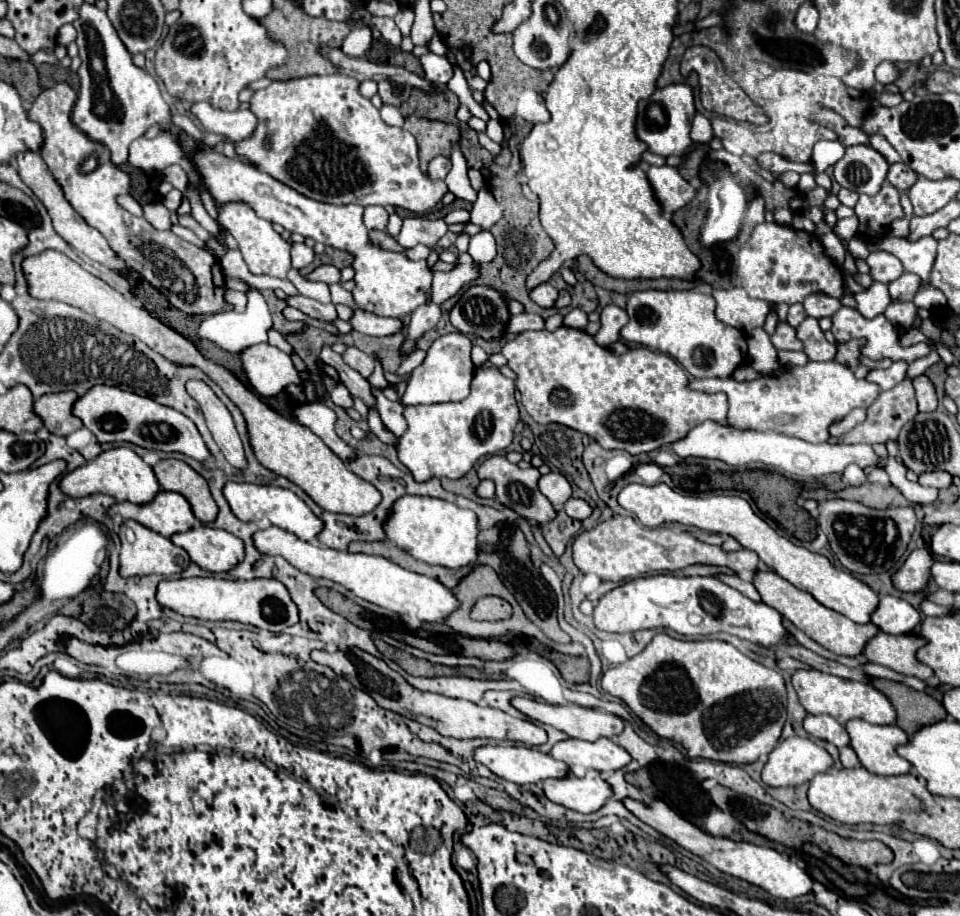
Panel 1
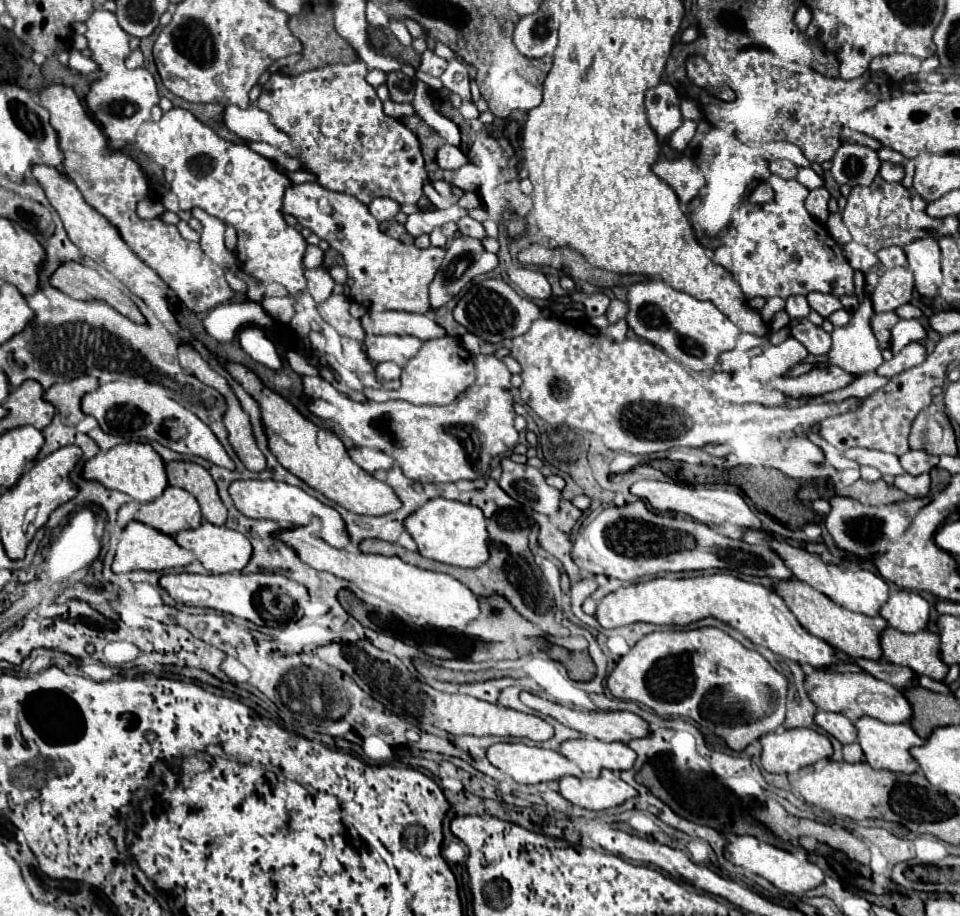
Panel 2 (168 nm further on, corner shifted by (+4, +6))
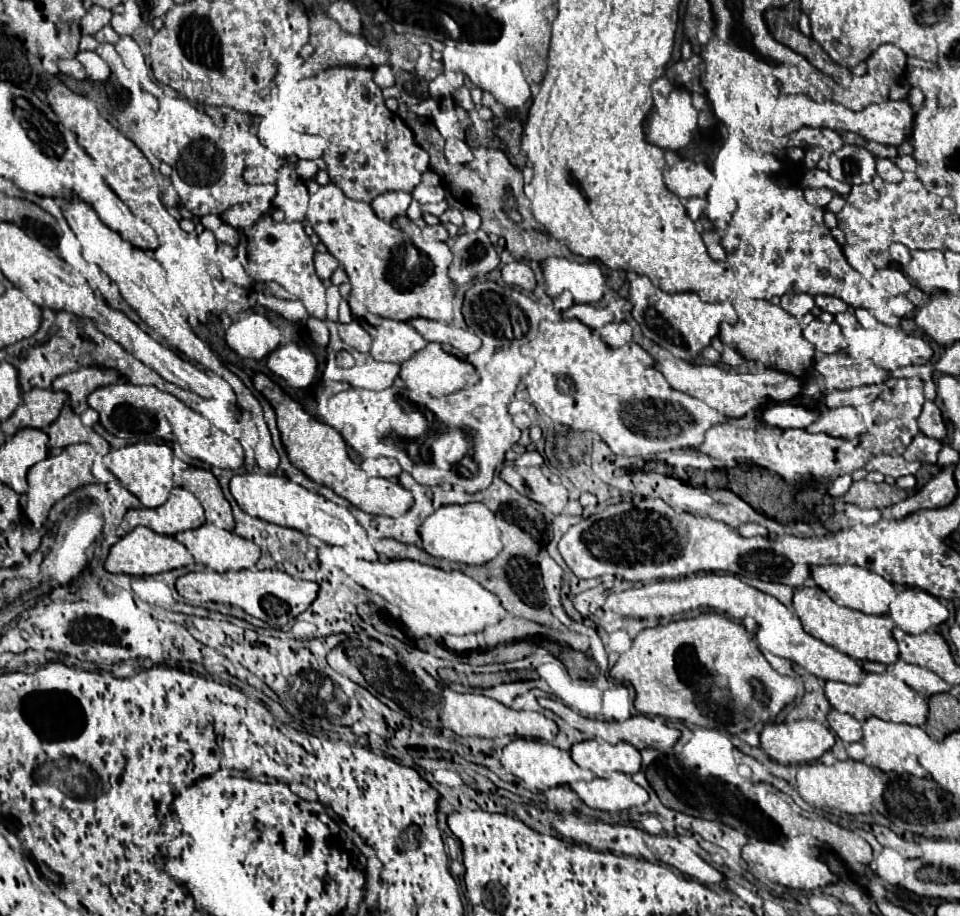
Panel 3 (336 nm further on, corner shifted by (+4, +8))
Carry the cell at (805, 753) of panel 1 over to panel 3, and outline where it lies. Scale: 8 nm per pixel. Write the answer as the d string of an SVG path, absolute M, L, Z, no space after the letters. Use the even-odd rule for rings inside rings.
M796 720L796 722L780 722L780 724L766 724L760 732L762 750L784 764L808 764L820 760L824 752L828 752L836 742L836 736L828 726L818 720Z

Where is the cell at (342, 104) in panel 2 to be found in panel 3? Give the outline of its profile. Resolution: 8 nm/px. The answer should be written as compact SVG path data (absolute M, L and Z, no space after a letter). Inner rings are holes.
M334 66L290 88L286 82L278 82L278 86L282 106L292 124L304 134L318 134L330 142L324 154L330 182L338 184L348 198L372 202L384 192L410 192L420 184L430 158L414 142L410 128L396 114L388 112L382 90L372 80L372 70Z

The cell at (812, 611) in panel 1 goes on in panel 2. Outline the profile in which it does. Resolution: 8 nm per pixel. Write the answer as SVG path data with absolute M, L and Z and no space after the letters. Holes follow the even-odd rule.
M796 578L778 582L774 586L774 592L786 602L786 606L792 610L792 614L798 618L798 622L810 634L822 638L824 642L828 642L830 646L834 646L842 654L846 654L850 658L870 658L870 660L880 660L882 658L882 650L880 650L880 642L878 642L880 632L886 628L886 620L882 616L870 618L870 616L864 616L864 614L850 612L850 610L834 604L822 592L814 590L812 586L808 586L806 582L800 582Z

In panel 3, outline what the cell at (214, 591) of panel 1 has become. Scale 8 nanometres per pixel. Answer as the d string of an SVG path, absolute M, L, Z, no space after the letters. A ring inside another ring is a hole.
M204 566L200 572L188 572L176 580L178 594L192 606L202 606L206 602L220 602L220 604L234 604L242 608L246 614L256 616L268 622L272 628L280 628L294 620L300 612L304 612L318 594L316 582L294 580L286 572L280 570L258 570L258 568L244 568L238 572L214 572Z

